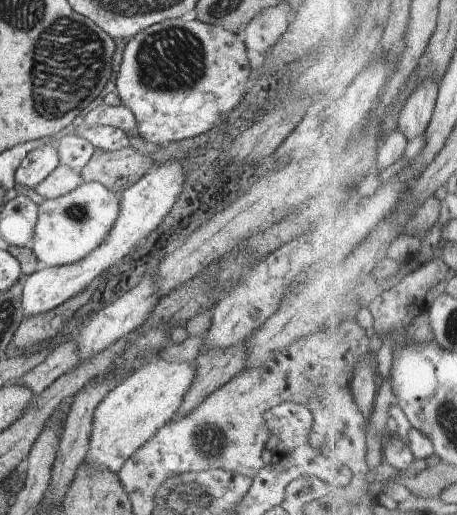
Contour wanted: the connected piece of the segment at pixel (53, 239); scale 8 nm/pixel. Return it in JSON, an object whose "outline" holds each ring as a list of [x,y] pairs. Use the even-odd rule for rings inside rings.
{"outline":[[[83,182],[62,196],[46,199],[39,206],[31,249],[41,266],[69,265],[100,246],[119,213],[119,196],[102,183]]]}

